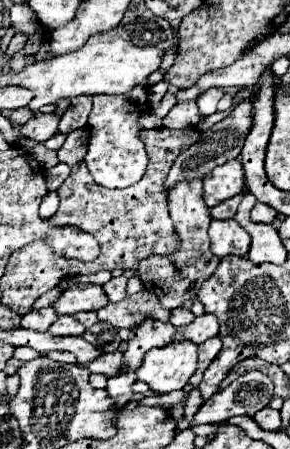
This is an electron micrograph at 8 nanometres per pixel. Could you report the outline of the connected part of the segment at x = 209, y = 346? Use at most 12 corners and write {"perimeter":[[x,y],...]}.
{"perimeter":[[218,336],[198,346],[198,370],[190,378],[194,388],[202,382],[206,368],[218,356]]}

